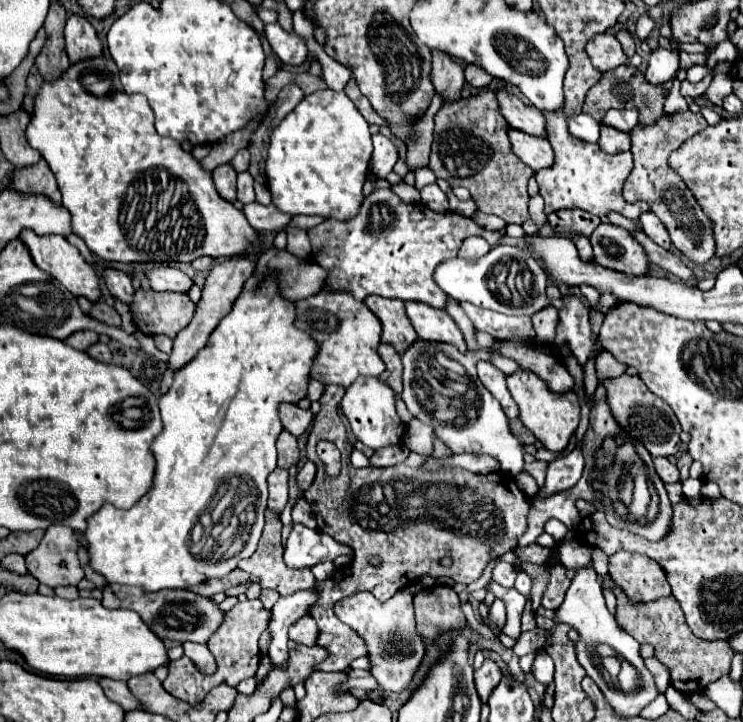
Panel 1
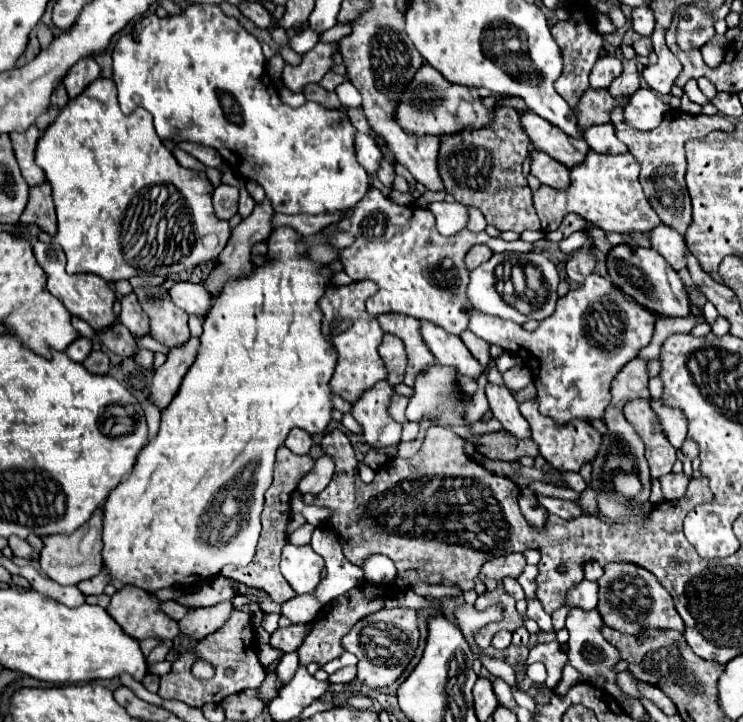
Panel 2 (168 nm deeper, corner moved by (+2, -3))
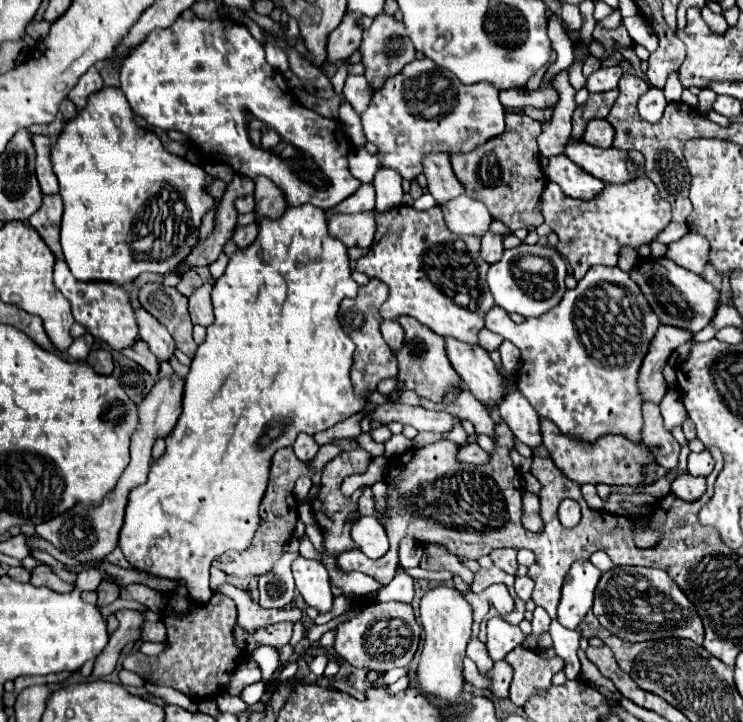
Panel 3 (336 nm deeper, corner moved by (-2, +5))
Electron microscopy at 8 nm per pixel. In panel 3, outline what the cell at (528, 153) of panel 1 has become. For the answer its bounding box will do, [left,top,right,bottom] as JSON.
[546,156,602,200]

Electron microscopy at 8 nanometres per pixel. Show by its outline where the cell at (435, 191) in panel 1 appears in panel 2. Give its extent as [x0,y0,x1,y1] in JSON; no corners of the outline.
[428,202,466,236]

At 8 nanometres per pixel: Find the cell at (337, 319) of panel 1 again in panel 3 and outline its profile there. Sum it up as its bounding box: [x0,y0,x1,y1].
[340,280,398,390]

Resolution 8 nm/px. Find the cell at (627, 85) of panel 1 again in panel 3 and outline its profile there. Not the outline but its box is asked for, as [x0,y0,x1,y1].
[570,90,618,140]

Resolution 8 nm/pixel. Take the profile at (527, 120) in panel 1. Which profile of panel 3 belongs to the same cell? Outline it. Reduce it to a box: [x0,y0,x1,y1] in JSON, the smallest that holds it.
[564,140,638,184]

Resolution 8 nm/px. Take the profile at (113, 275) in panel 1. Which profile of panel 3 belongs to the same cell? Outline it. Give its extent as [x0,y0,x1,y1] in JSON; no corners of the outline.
[136,308,174,362]

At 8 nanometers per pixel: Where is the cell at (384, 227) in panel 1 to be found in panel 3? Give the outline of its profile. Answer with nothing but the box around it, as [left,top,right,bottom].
[356,206,496,346]

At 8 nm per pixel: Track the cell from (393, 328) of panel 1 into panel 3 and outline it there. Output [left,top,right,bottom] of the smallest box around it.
[396,316,462,404]

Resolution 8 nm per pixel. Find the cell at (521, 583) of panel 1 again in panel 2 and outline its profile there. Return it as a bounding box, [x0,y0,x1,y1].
[526,598,554,632]

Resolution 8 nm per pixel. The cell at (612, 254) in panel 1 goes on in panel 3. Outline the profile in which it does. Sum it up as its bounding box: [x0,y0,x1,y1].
[630,260,720,334]

